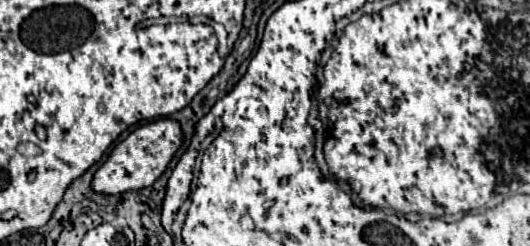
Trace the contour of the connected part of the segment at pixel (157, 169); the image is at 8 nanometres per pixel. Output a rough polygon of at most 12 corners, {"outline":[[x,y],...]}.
{"outline":[[174,119],[136,127],[92,179],[98,195],[150,187],[182,145]]}

